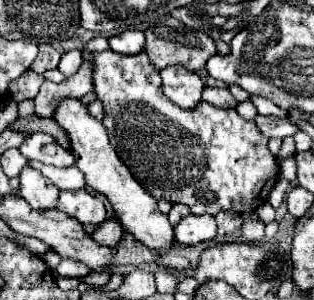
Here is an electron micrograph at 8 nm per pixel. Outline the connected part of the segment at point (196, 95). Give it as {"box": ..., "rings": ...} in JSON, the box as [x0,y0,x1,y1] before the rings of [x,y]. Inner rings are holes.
{"box":[161,66,203,110],"rings":[[[167,66],[161,70],[163,78],[163,92],[165,96],[175,102],[179,108],[191,110],[201,100],[203,80],[199,74],[189,72],[183,66]]]}

